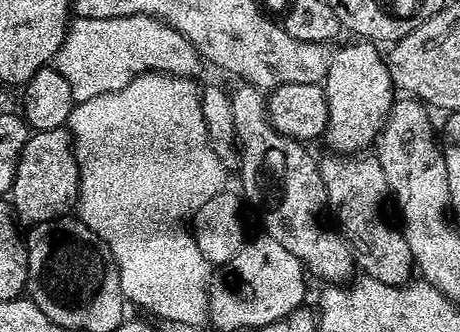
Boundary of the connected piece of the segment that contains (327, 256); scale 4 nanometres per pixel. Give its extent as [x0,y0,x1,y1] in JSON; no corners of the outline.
[230,82,355,284]

